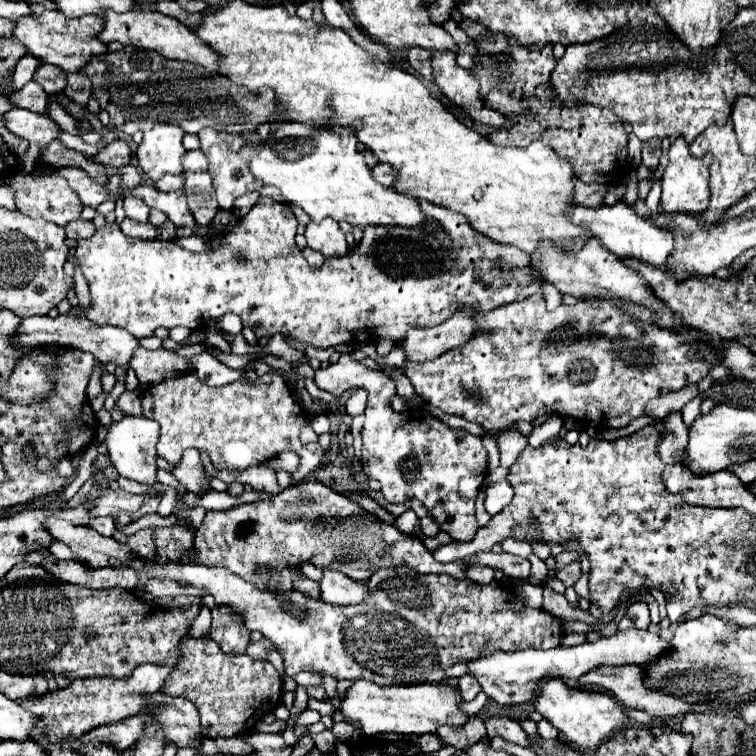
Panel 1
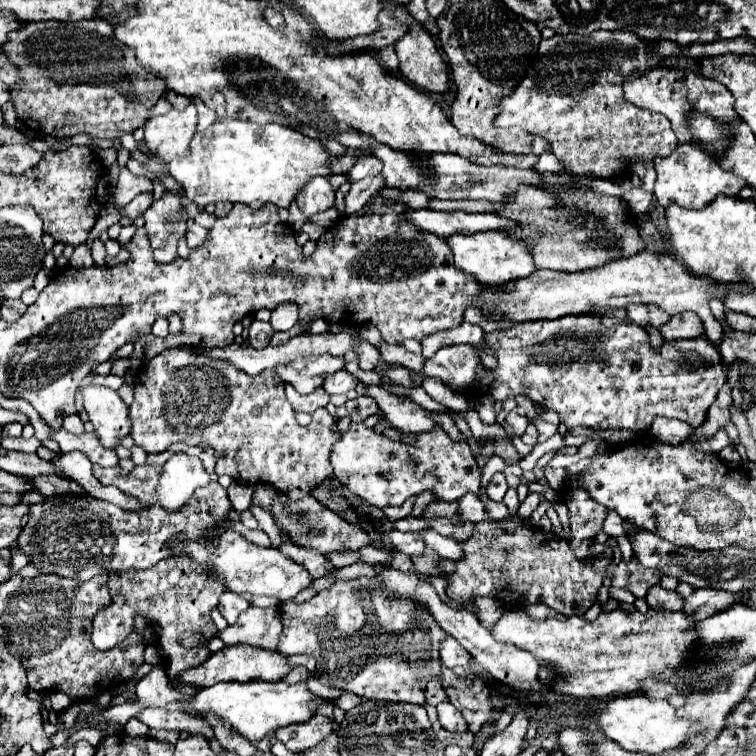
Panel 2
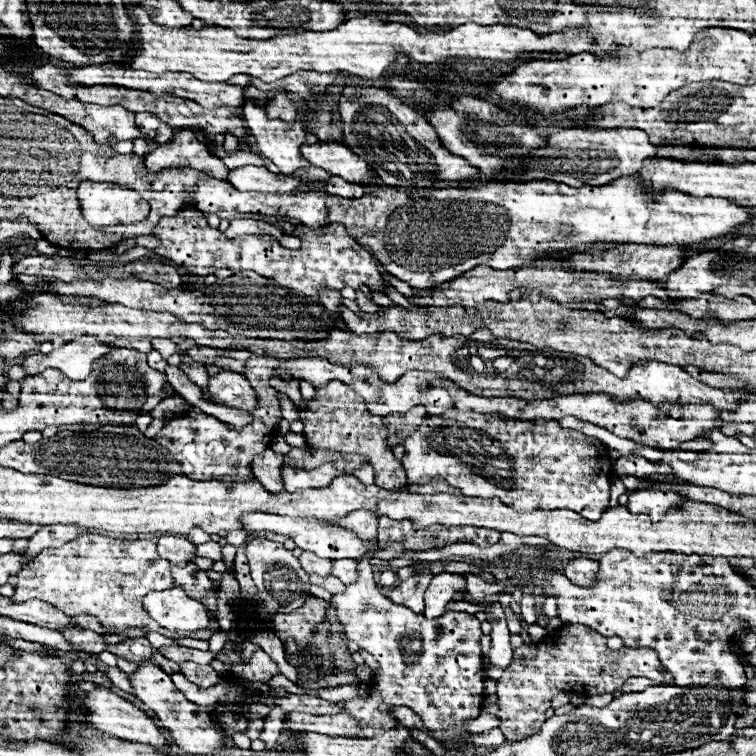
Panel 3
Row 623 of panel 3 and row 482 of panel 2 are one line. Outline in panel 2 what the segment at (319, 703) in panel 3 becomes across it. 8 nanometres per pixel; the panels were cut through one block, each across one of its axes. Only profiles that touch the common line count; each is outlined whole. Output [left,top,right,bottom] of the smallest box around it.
[330,430,480,506]

